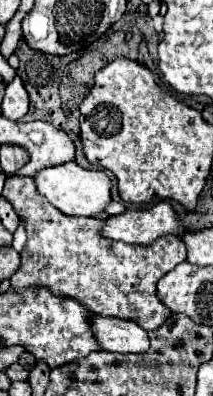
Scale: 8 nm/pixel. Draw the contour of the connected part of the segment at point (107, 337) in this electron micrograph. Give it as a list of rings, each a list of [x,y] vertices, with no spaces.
[[[94,314],[90,316],[90,330],[100,348],[110,352],[146,352],[146,348],[150,346],[148,332],[130,320],[102,318]]]

